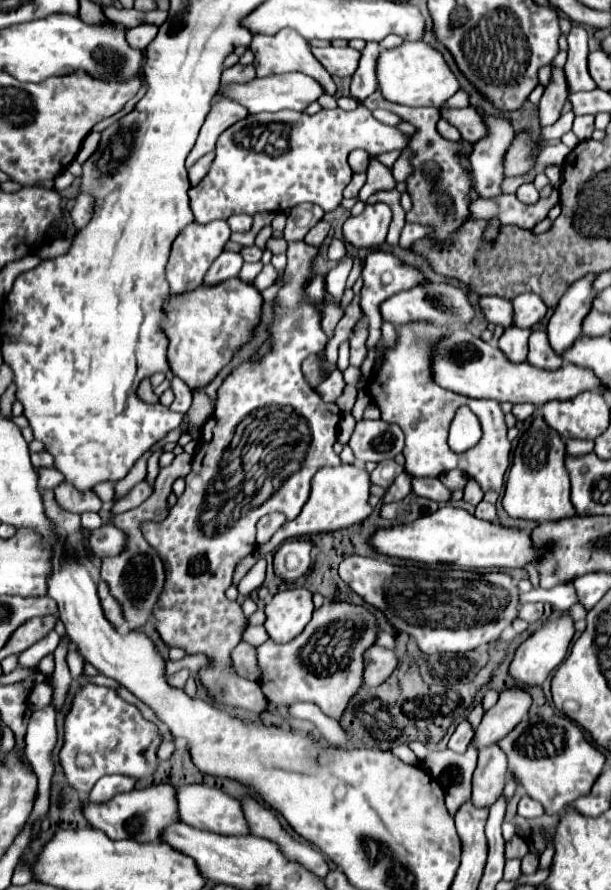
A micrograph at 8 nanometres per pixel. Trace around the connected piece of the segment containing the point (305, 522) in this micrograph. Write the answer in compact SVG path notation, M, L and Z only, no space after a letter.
M341 464L335 468L319 468L311 480L311 494L301 514L293 522L285 522L283 528L279 528L279 532L263 548L259 548L259 554L271 552L281 542L295 536L315 534L315 532L333 532L333 530L365 520L373 512L373 508L369 506L369 494L371 494L369 488L371 488L371 480L365 466Z

